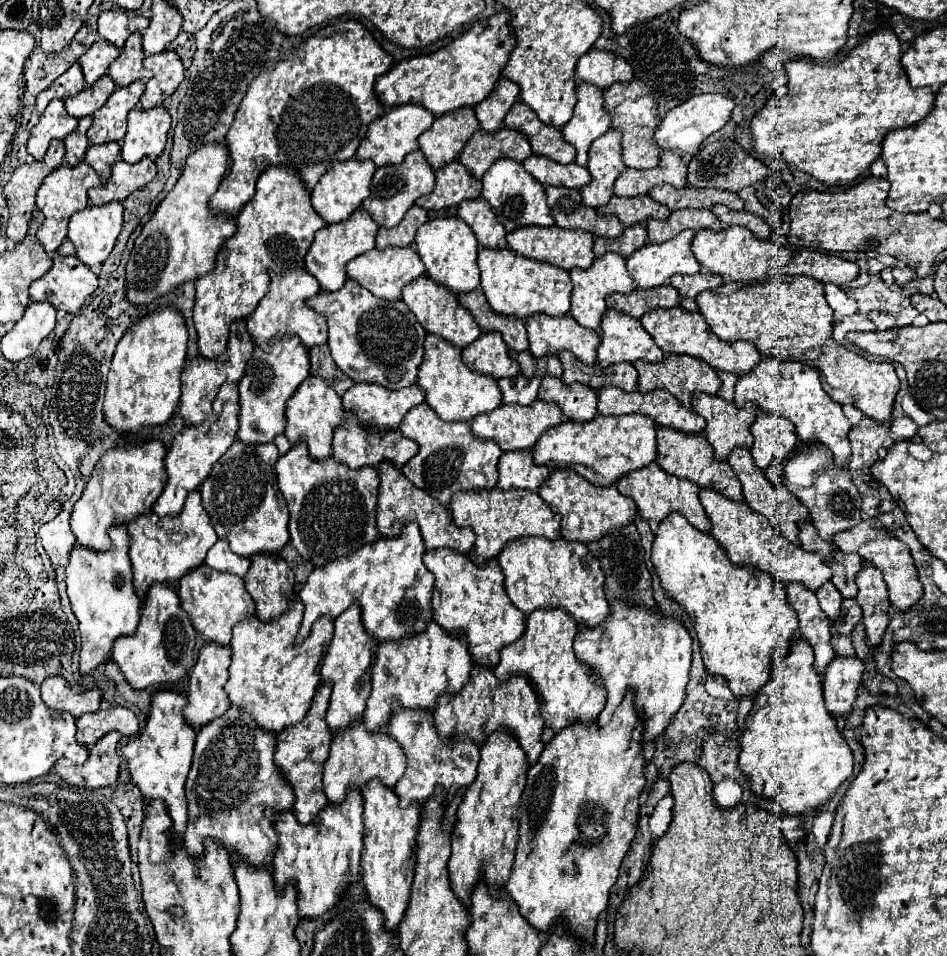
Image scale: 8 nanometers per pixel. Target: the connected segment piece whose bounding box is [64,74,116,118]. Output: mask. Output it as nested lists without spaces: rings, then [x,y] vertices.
[[[108,74],[102,76],[102,80],[94,82],[92,86],[86,86],[80,94],[64,100],[68,114],[72,114],[76,118],[84,118],[88,114],[94,114],[108,100],[108,96],[114,92],[114,88],[116,86],[114,86],[112,78]]]

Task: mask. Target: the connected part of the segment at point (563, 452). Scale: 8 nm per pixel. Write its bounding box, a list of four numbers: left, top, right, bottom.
[532,414,656,486]

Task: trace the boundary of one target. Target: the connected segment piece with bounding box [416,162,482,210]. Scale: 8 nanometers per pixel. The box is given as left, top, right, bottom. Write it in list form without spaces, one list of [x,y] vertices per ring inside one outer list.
[[[450,162],[436,170],[436,186],[430,194],[416,200],[418,206],[426,210],[440,210],[458,206],[462,200],[478,198],[482,190],[482,180],[472,178],[460,162]]]

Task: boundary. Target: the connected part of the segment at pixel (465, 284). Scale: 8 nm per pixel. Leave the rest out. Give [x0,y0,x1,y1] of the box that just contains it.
[416,216,480,294]

